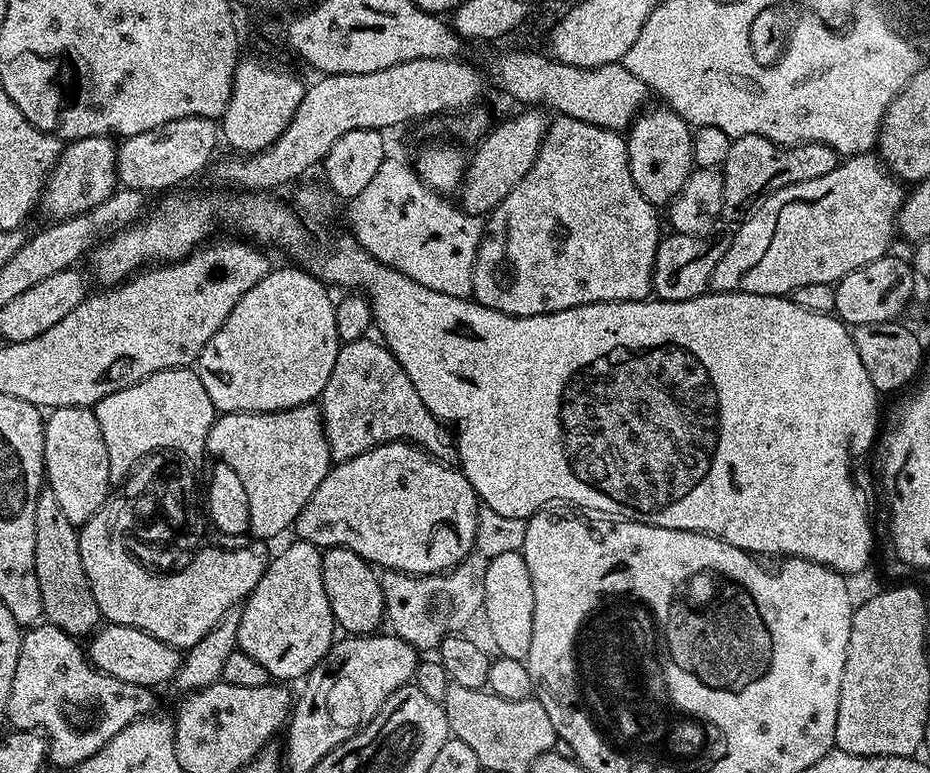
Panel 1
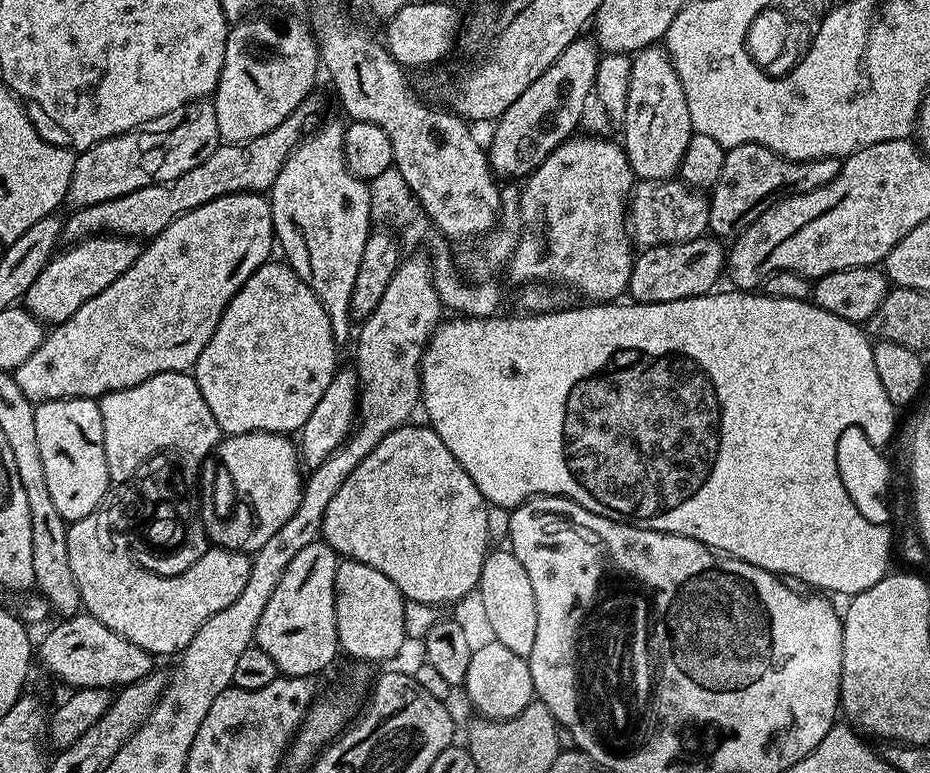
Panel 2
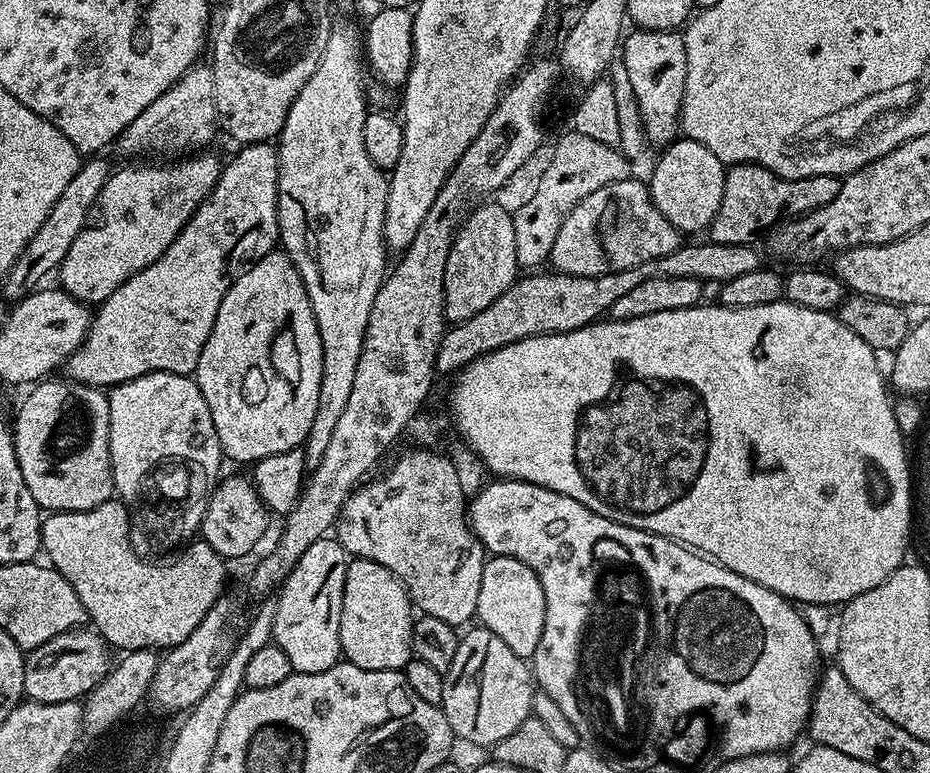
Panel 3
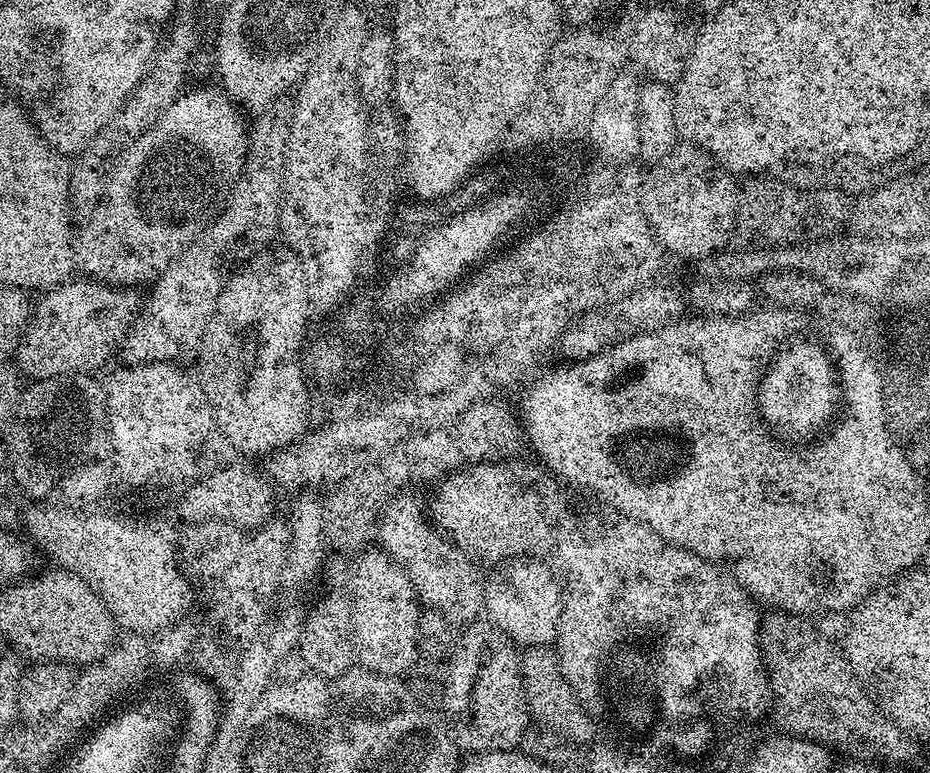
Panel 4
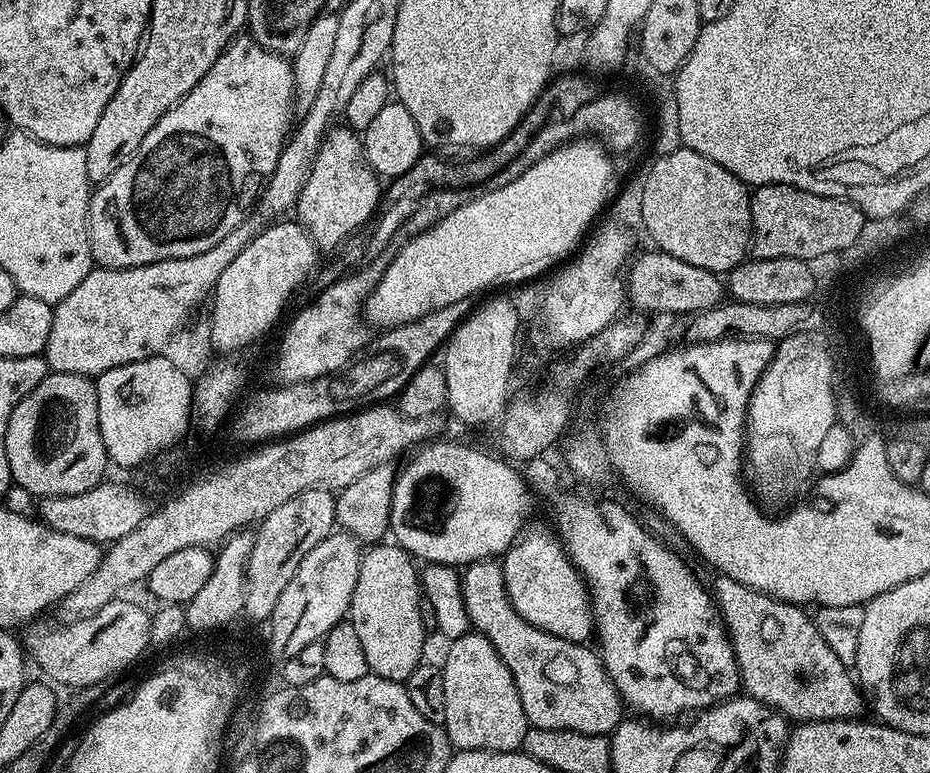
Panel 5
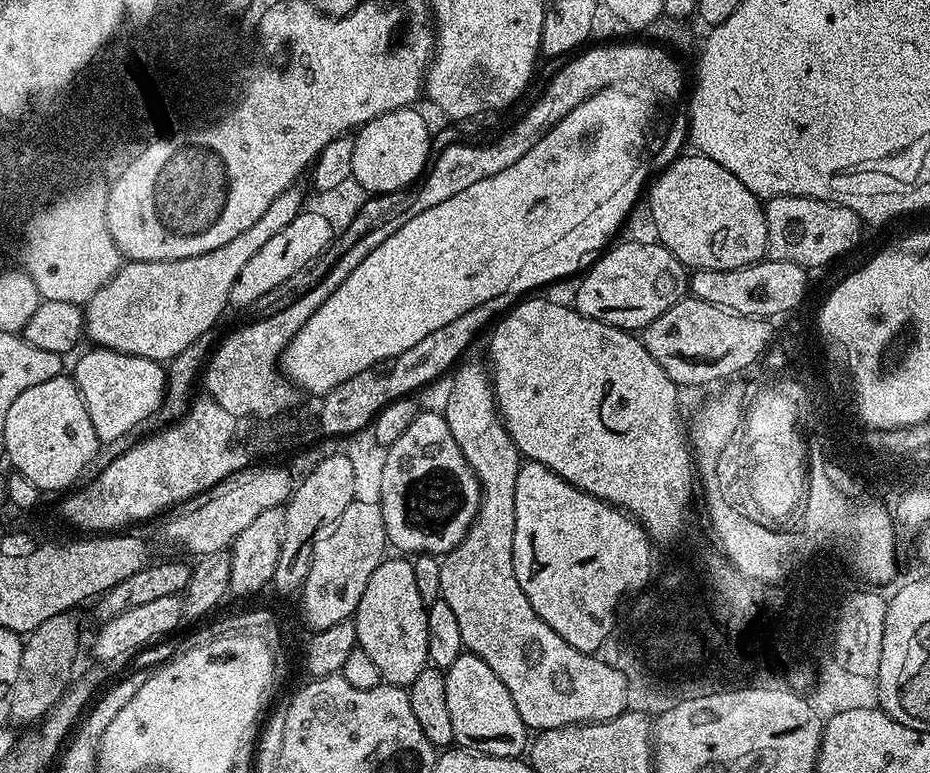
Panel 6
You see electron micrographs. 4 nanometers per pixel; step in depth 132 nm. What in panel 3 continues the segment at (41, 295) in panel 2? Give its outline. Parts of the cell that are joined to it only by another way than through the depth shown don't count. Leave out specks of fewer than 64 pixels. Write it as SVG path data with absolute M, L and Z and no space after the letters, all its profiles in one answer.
M197 151L189 160L176 160L173 164L136 164L117 172L115 169L100 191L100 224L83 228L74 238L74 246L70 246L58 269L59 287L83 304L98 306L122 282L134 278L138 270L158 262L218 182L222 160L208 152Z

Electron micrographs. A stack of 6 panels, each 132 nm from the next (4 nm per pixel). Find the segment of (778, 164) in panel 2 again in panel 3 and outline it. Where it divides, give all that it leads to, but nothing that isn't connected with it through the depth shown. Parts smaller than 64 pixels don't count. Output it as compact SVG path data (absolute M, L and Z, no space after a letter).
M734 164L725 171L724 189L722 190L722 206L718 206L718 214L712 220L710 229L710 240L714 244L752 244L755 236L763 237L771 233L777 226L795 220L798 216L804 216L808 212L818 210L834 198L838 198L841 177L831 176L830 174L818 174L810 178L782 178L770 170L766 170L757 164Z

